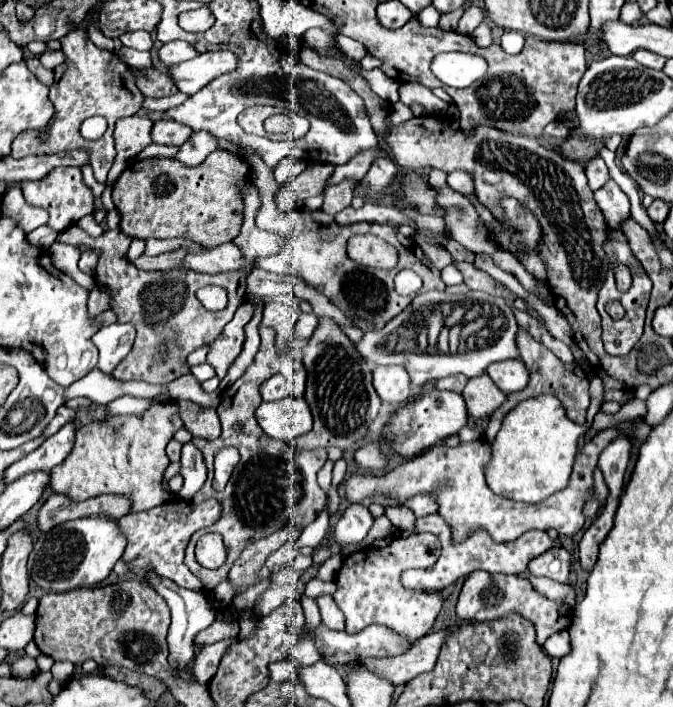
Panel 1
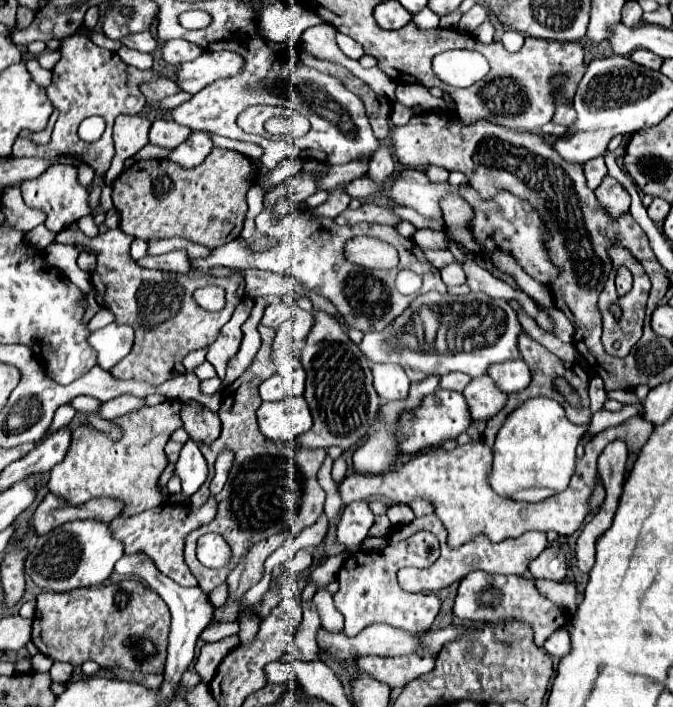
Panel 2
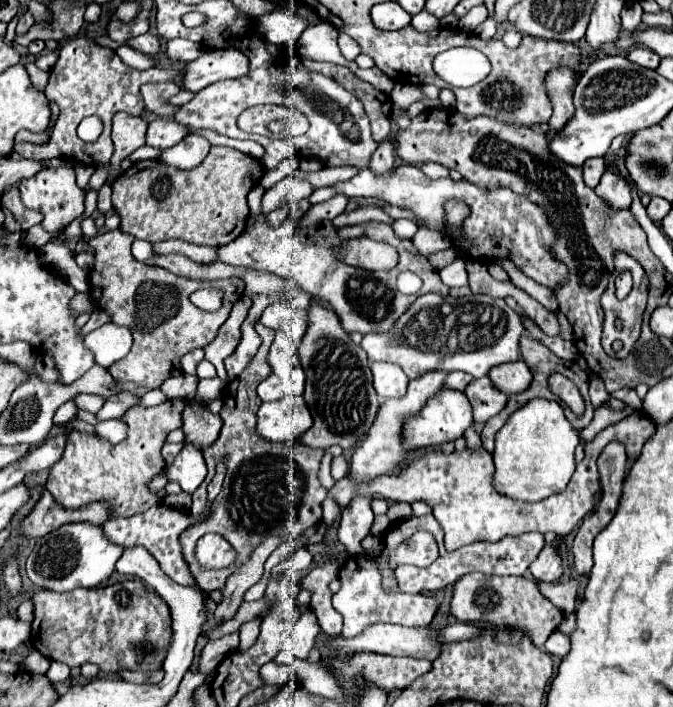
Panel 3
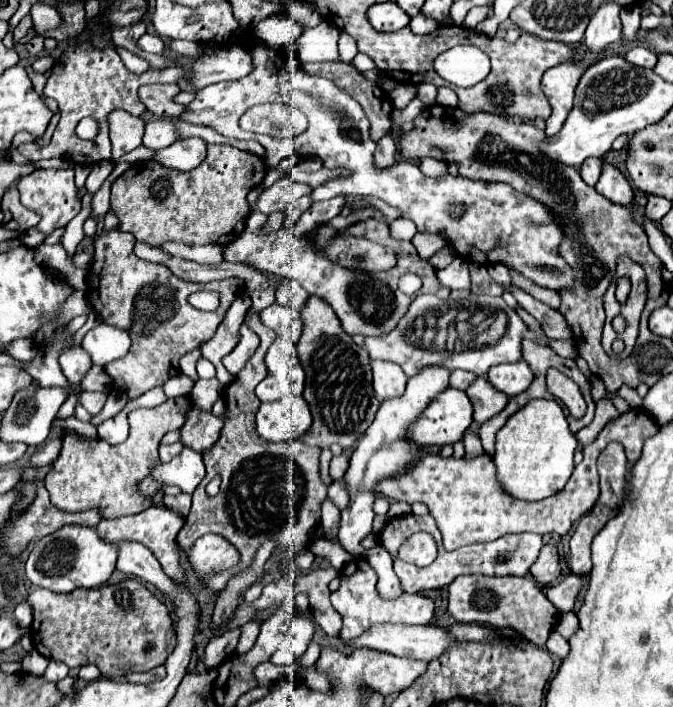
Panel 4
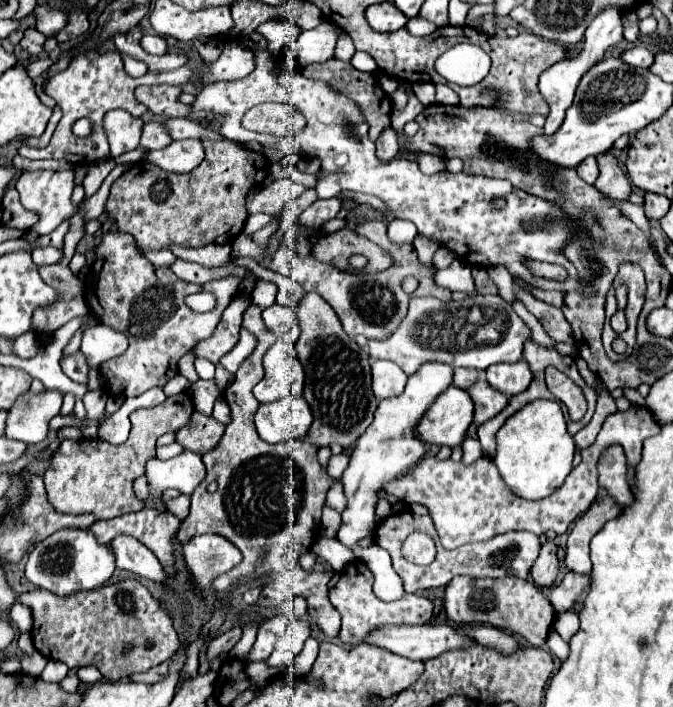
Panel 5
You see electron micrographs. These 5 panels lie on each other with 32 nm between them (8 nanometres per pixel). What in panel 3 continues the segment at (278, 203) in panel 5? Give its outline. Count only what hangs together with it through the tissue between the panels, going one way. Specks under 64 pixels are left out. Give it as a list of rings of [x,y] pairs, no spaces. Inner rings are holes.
[[[294,176],[284,178],[282,182],[274,184],[270,190],[266,190],[262,200],[262,212],[276,210],[282,202],[300,202],[302,198],[308,198],[314,192],[314,186],[306,180],[298,180]]]

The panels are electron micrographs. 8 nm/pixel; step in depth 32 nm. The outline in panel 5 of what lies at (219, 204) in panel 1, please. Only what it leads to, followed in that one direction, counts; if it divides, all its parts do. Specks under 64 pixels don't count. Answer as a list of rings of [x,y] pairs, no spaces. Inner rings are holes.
[[[202,140],[206,148],[204,162],[194,168],[188,174],[176,174],[160,170],[152,162],[140,162],[132,164],[114,184],[110,190],[110,198],[106,204],[106,214],[116,218],[118,232],[128,232],[134,236],[140,248],[146,250],[158,250],[168,248],[168,244],[184,244],[188,248],[206,246],[214,242],[232,242],[244,228],[244,222],[248,218],[246,212],[246,194],[260,186],[270,172],[270,162],[264,154],[240,148],[236,142],[222,140],[222,142],[210,142]]]

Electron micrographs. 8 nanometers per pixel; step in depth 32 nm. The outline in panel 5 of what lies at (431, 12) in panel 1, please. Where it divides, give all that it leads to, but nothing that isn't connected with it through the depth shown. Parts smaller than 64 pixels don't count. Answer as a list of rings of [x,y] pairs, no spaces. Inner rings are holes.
[[[416,16],[416,18],[412,18],[412,20],[406,24],[406,28],[408,28],[414,36],[424,36],[424,34],[434,32],[434,30],[436,30],[436,24],[430,22],[430,20],[424,20],[424,18],[420,18],[420,16]]]

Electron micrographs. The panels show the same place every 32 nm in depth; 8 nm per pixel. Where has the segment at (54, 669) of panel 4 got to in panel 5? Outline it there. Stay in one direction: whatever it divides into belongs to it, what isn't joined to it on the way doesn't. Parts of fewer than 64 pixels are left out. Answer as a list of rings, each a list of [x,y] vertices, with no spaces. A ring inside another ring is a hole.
[[[50,660],[48,666],[44,668],[44,672],[40,674],[40,678],[46,680],[46,682],[56,682],[58,684],[66,674],[68,674],[68,666],[64,666],[58,660]]]

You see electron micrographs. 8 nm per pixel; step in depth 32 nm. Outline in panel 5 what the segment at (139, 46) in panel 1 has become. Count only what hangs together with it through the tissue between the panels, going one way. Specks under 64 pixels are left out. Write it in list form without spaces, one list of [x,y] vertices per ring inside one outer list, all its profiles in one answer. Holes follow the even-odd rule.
[[[144,34],[140,40],[140,46],[150,54],[166,54],[166,50],[168,50],[166,40],[158,34]]]

